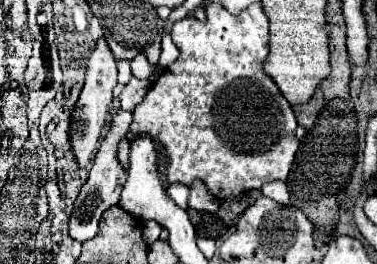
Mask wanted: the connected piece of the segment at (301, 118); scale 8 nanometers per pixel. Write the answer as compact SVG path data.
M318 88L318 90L314 92L314 96L312 96L310 102L300 104L300 106L294 106L294 114L296 114L296 118L298 118L298 124L300 124L302 128L312 128L314 122L316 122L318 112L322 110L322 106L324 106L324 98L322 98L322 90Z

